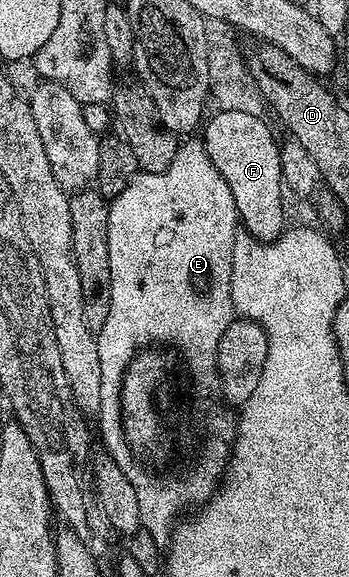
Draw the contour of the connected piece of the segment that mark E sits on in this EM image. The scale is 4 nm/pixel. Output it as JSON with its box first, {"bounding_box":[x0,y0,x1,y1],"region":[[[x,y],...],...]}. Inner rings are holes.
{"bounding_box":[97,139,241,427],"region":[[[191,139],[188,143],[180,144],[173,163],[160,173],[144,173],[139,171],[128,182],[127,186],[116,197],[110,198],[107,210],[109,211],[109,271],[111,272],[111,298],[109,299],[109,315],[105,315],[105,323],[97,331],[97,355],[101,359],[101,403],[97,410],[97,416],[113,427],[119,422],[121,413],[121,397],[123,385],[123,373],[135,358],[137,351],[142,351],[152,343],[159,347],[176,345],[183,352],[183,361],[186,368],[192,365],[211,365],[211,360],[219,360],[218,347],[221,343],[221,335],[229,327],[231,321],[236,320],[237,314],[233,303],[233,247],[235,238],[241,229],[237,203],[233,203],[233,191],[229,191],[229,183],[221,177],[221,171],[213,163],[213,159],[207,154],[202,140]]]}

